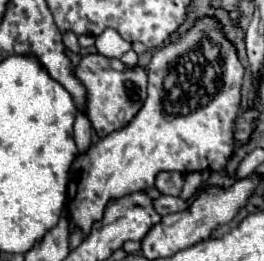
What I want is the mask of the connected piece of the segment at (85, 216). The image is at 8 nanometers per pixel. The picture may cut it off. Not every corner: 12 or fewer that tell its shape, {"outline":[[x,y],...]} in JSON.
{"outline":[[215,17],[147,65],[141,111],[71,167],[85,233],[159,171],[221,171],[243,65]]}

